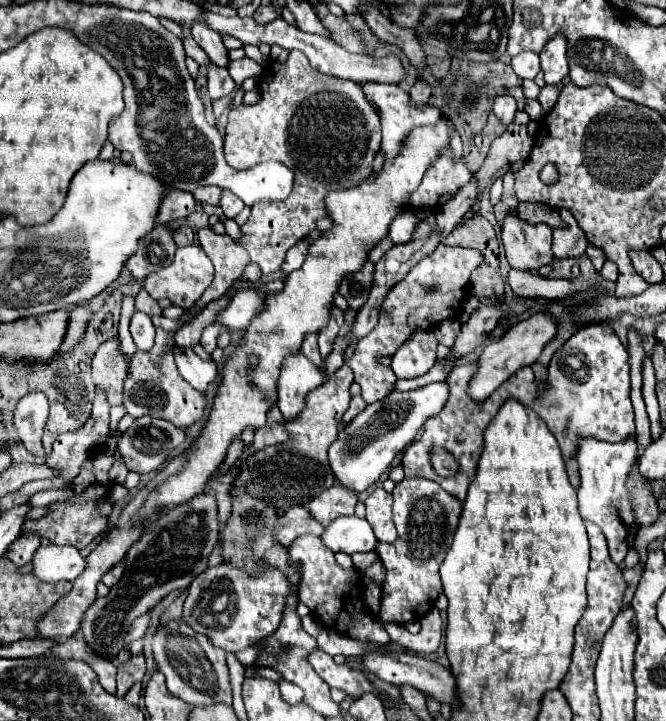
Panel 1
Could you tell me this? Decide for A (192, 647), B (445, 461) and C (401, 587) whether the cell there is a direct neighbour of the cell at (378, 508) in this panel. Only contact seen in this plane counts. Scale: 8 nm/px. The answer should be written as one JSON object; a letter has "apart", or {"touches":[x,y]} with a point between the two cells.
{"A":"apart","B":"apart","C":{"touches":[392,522]}}

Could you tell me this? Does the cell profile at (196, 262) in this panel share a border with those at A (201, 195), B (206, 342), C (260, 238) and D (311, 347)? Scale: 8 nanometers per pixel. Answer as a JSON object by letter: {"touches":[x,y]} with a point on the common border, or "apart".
{"A":"apart","B":"apart","C":"apart","D":"apart"}

